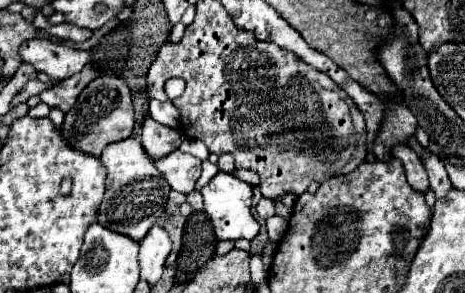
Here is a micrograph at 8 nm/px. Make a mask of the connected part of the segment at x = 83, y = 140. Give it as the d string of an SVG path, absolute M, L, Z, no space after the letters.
M102 74L82 90L76 104L66 112L66 118L62 124L62 134L70 146L76 146L78 150L100 156L100 152L104 150L106 144L132 136L134 122L136 120L134 120L132 94L130 94L126 82L122 78L118 78L116 74Z

